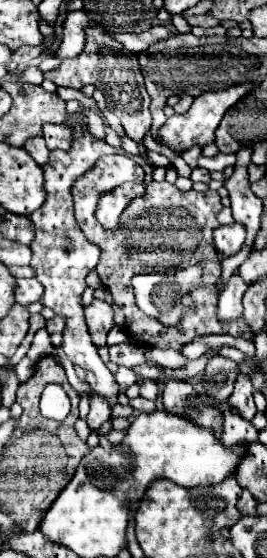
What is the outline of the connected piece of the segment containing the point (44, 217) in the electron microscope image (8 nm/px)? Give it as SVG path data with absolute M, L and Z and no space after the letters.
M78 110L74 114L70 114L66 118L66 124L72 126L72 136L76 138L72 142L70 150L54 150L50 152L50 160L42 166L44 170L44 186L48 192L48 198L44 202L42 208L38 208L36 212L30 214L30 220L36 226L36 238L32 242L32 262L30 266L34 268L36 280L44 286L44 294L40 298L40 304L54 310L54 314L62 316L66 326L64 326L64 342L62 348L66 352L66 356L72 360L72 364L80 366L86 370L86 382L92 386L92 390L96 390L96 394L104 394L104 398L108 398L108 402L112 402L112 406L116 406L116 398L118 398L118 384L112 376L112 372L106 368L106 364L102 362L102 358L98 356L98 348L94 346L86 322L84 322L84 306L82 306L82 292L86 290L86 274L90 270L94 270L94 266L98 264L100 258L100 248L90 244L82 230L76 224L74 218L74 204L72 204L72 184L84 174L88 172L96 160L104 154L114 154L120 152L124 154L120 148L112 148L110 144L106 144L106 140L96 138L94 134L90 134L90 130L84 130L82 124L82 116L84 110Z

